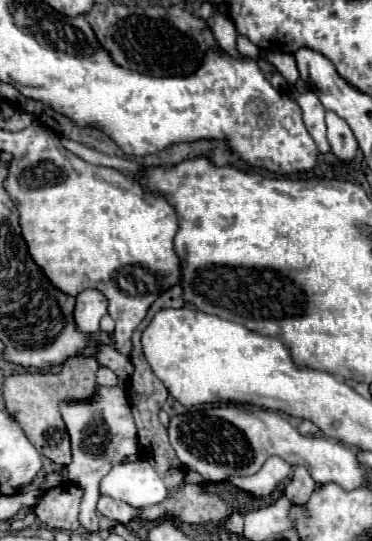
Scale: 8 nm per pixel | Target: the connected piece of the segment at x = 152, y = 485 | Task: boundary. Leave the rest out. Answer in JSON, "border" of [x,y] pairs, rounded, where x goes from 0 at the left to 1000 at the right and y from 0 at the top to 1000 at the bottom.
{"border":[[[368,850],[304,861],[304,869],[272,887],[272,913],[363,939],[395,939],[444,924],[449,898],[406,854]]]}

